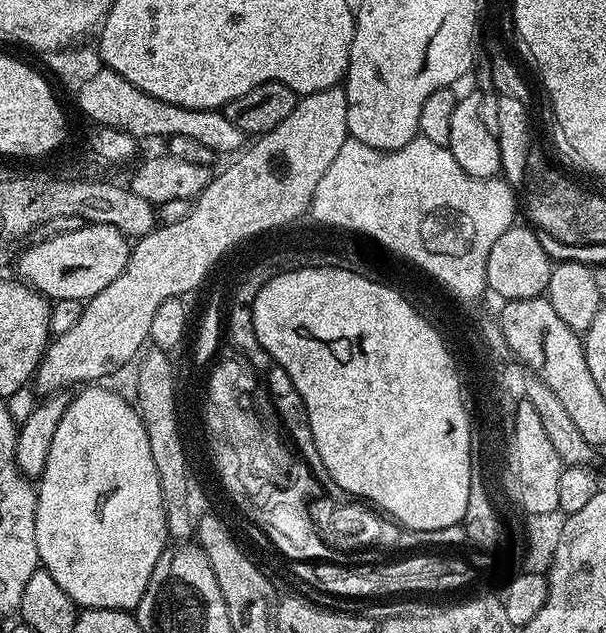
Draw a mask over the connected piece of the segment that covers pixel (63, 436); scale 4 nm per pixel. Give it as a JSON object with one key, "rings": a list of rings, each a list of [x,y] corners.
{"rings":[[[93,384],[82,394],[72,395],[63,418],[55,431],[55,437],[51,439],[50,452],[47,453],[46,466],[43,468],[37,488],[37,507],[35,508],[35,544],[39,548],[41,557],[40,565],[51,576],[55,576],[55,584],[71,596],[71,600],[78,607],[98,610],[99,608],[111,608],[112,610],[136,611],[141,602],[143,592],[147,588],[147,580],[151,580],[151,572],[159,560],[159,556],[167,548],[170,541],[165,523],[165,509],[163,508],[163,496],[159,488],[159,472],[155,472],[155,460],[151,460],[151,444],[147,440],[145,426],[141,422],[141,415],[125,398],[120,398],[113,390],[104,390],[104,385]]]}

